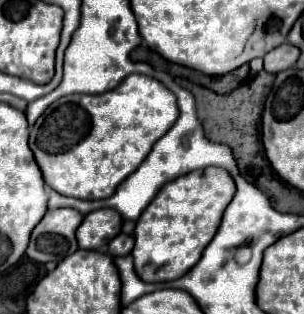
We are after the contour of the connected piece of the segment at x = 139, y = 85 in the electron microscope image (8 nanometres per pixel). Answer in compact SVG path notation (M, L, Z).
M130 75L112 91L100 95L66 95L52 103L30 131L30 149L42 171L44 183L54 191L76 199L106 199L116 187L138 169L152 145L178 119L178 105L172 91L148 75Z

